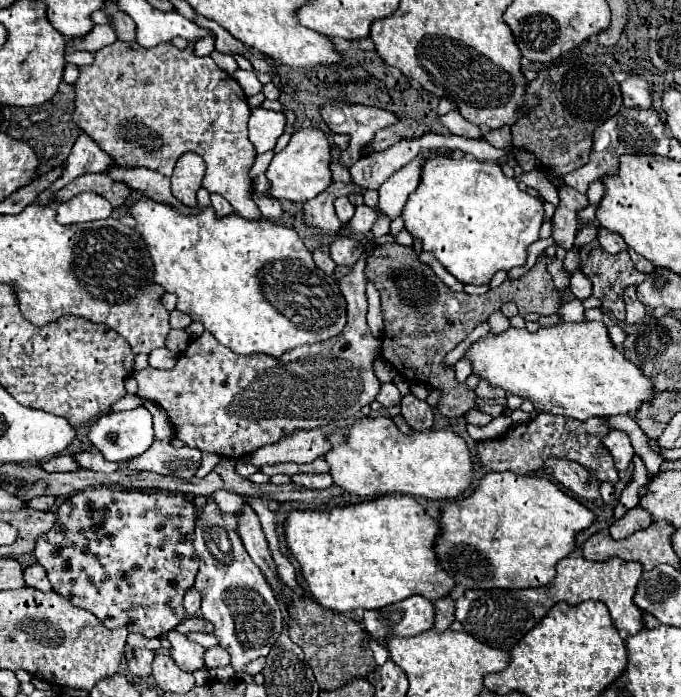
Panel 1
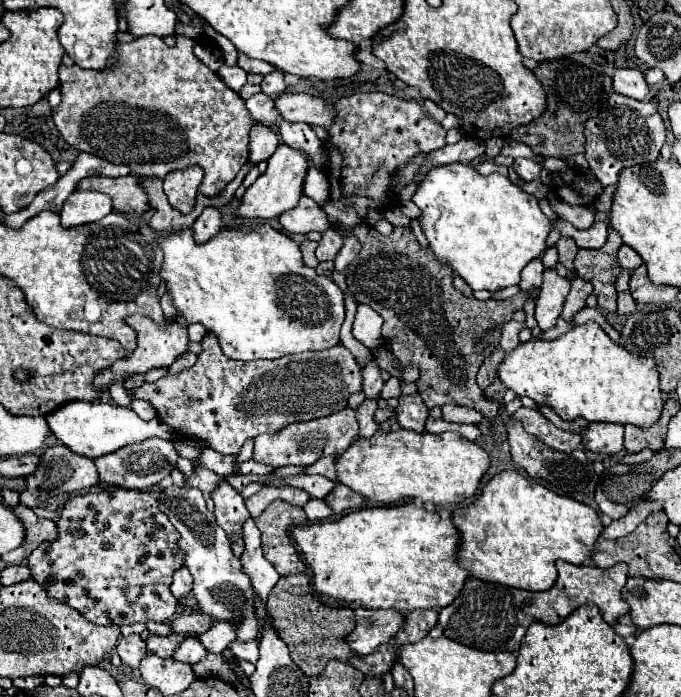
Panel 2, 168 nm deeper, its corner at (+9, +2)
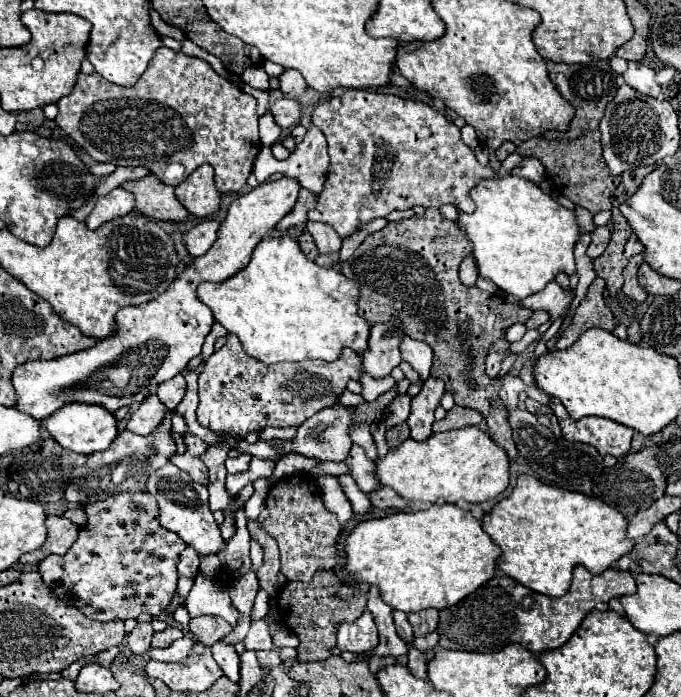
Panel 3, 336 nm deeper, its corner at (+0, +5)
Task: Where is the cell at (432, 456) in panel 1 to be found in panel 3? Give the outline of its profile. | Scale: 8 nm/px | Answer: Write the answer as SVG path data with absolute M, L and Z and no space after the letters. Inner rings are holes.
M466 426L458 430L438 432L432 434L426 442L416 442L408 438L396 450L388 452L386 458L376 460L376 478L382 486L394 488L404 500L408 502L430 502L430 504L444 504L444 502L486 502L500 496L510 484L510 460L506 450L498 446L484 430L478 426Z

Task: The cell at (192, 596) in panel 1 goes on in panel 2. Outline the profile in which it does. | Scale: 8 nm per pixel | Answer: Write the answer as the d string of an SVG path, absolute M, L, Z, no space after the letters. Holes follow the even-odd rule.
M181 567L175 575L173 575L173 583L171 583L171 593L175 595L175 599L183 599L185 595L191 593L191 585L193 585L193 579L189 575L189 569L187 567Z

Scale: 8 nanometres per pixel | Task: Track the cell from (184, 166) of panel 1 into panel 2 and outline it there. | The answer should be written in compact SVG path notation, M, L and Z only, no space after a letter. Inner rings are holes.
M189 165L185 169L177 169L169 173L165 177L163 189L171 207L175 207L181 213L189 213L193 209L201 179L203 179L203 171L197 165Z

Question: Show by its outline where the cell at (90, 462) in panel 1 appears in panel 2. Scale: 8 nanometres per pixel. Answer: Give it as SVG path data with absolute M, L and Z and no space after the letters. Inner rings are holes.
M53 445L47 447L45 453L41 455L41 463L39 469L27 477L27 489L21 493L21 503L25 507L37 507L43 501L47 501L49 497L57 495L57 491L81 491L85 487L93 487L99 483L99 475L97 475L97 467L95 461L89 457L81 457L73 451L69 451L69 447L65 445Z

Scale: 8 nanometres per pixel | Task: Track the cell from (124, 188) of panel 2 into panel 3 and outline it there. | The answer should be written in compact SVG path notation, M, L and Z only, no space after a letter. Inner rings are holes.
M154 174L144 180L132 180L122 184L124 190L136 196L136 210L148 218L168 220L168 222L186 222L188 210L174 196L174 186L158 182Z

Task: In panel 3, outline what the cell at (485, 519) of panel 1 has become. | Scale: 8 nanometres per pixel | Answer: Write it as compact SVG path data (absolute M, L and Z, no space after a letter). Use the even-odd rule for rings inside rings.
M526 474L518 476L518 484L512 490L512 494L508 498L500 500L492 508L492 512L488 512L484 516L482 526L484 526L486 534L502 550L502 556L498 558L498 568L506 576L514 578L518 584L522 584L534 592L552 596L552 598L560 598L568 592L574 566L584 566L590 574L602 574L612 564L616 564L622 554L626 554L626 552L630 552L630 548L634 548L634 542L626 536L628 520L618 510L610 508L608 504L604 504L598 498L590 498L580 492L546 486L540 480L536 480L534 476L526 476Z

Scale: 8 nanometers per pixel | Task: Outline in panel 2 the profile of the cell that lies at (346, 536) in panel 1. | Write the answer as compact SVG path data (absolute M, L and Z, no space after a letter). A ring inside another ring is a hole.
M409 501L389 507L363 507L337 521L291 527L291 539L307 561L313 589L337 601L361 601L367 609L395 607L403 613L413 609L441 609L461 591L467 571L457 561L459 533L451 519L427 511Z

